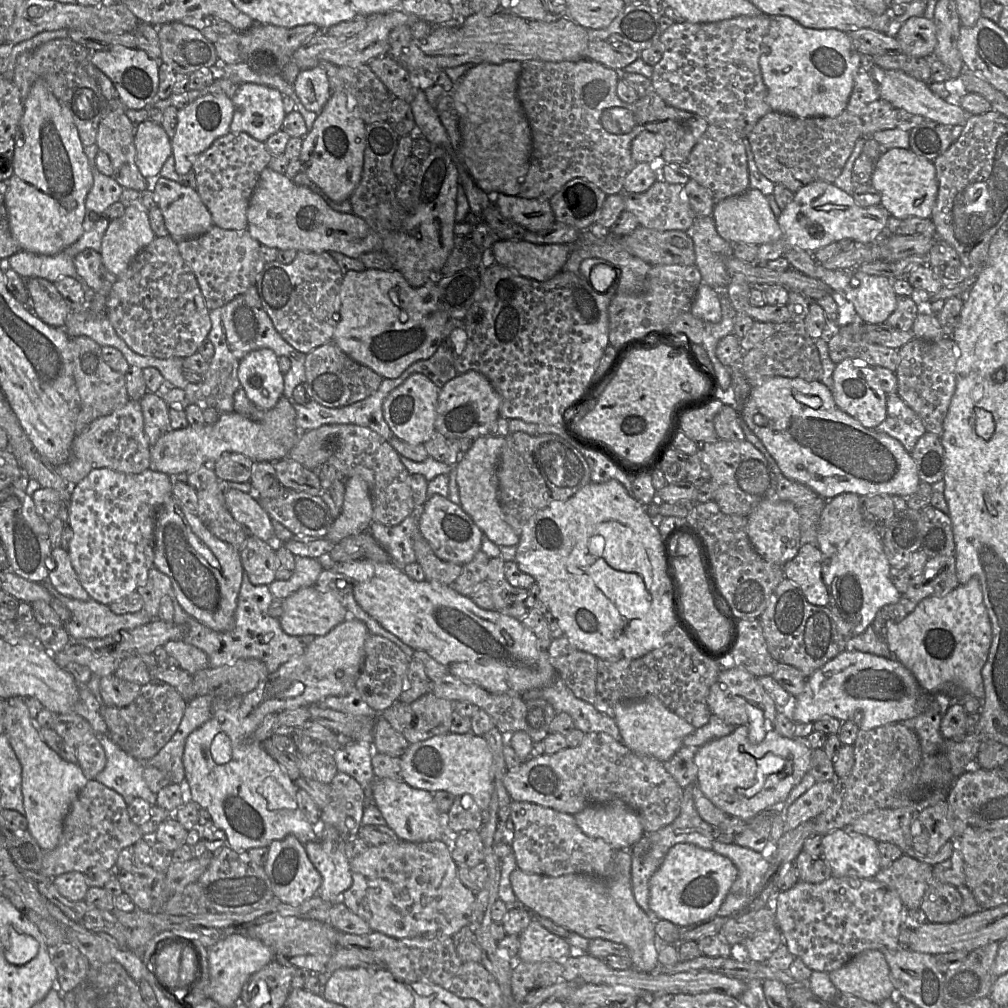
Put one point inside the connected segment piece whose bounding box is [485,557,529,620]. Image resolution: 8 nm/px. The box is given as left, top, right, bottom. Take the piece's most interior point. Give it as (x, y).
(509, 600)

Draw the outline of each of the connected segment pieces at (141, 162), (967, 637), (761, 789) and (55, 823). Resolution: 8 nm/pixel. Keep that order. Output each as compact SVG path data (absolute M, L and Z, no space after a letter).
M149 120L135 126L135 163L148 181L160 177L165 161L172 156L170 140L160 125Z
M977 578L960 584L943 596L925 598L900 622L887 621L886 639L891 652L913 673L921 689L949 697L952 700L950 704L965 694L971 694L982 702L985 696L982 668L992 644L992 625Z
M746 725L722 738L712 740L695 752L696 785L728 816L750 819L784 805L791 792L809 773L812 749L806 738L786 738L770 730L759 744L752 744Z
M20 697L6 700L4 733L22 767L22 795L28 830L42 850L54 849L59 842L63 821L88 779L77 763L67 762L41 738L39 728Z

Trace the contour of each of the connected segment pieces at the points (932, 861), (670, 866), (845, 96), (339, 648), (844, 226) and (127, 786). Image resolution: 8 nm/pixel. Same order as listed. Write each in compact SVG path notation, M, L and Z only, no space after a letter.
M883 808L863 814L849 825L852 832L863 834L877 842L890 842L897 845L904 854L930 866L949 860L953 851L953 842L949 840L940 850L931 856L918 853L913 848L911 826L916 811L911 808Z
M690 843L674 845L650 879L649 906L656 918L679 927L707 921L717 915L738 869L727 857Z
M786 16L769 17L769 32L763 39L759 66L767 89L766 101L770 110L798 118L840 115L846 110L854 79L862 67L864 55L854 49L846 32L836 29L805 28Z
M348 617L327 634L315 637L302 655L281 665L254 690L243 695L238 707L215 710L207 722L187 737L183 766L190 798L209 812L211 821L225 833L227 845L234 851L268 847L273 841L287 835L294 835L302 844L316 841L320 837L318 827L321 823L310 824L298 806L298 787L278 762L265 752L261 743L253 740L253 733L268 714L319 705L329 696L343 696L355 688L355 681L363 665L364 643L369 633L363 622Z
M815 181L800 188L794 193L794 198L777 217L777 222L782 230L782 239L761 244L758 246L758 253L755 263L762 263L776 260L784 254L788 246L798 246L799 248L813 253L814 251L834 242L844 239L850 239L857 243L870 243L886 232L887 221L891 214L881 205L868 208L860 207L854 200L853 196L847 194L833 183Z
M96 734L95 737L102 745L106 754L105 768L97 774L95 780L120 794L126 801L127 805L129 805L136 798L142 798L151 806L157 806L157 794L153 793L148 788L143 777L143 772L145 769L144 765L139 760L122 750L116 743L113 742L109 735Z

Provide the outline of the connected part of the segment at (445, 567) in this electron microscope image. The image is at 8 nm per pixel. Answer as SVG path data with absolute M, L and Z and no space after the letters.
M417 524L417 532L414 534L414 552L416 555L416 561L419 563L422 570L424 571L426 580L430 582L436 582L442 585L452 586L454 581L459 577L459 575L462 572L461 565L443 561L435 555L432 548L430 547L430 544L419 532L418 524Z

